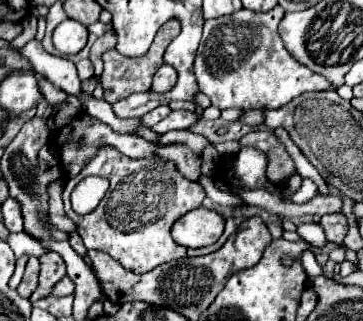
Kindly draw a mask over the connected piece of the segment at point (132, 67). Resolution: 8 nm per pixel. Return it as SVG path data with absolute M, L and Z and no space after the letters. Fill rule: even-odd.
M169 19L155 35L155 41L151 43L149 51L141 57L125 57L125 55L119 55L115 49L107 51L103 55L103 63L105 63L105 69L103 69L103 75L101 75L101 81L103 81L103 89L105 89L105 101L107 103L117 103L119 99L125 99L129 97L131 93L139 93L139 91L149 91L151 89L151 73L155 75L155 71L163 65L163 53L167 49L167 45L179 35L181 31L181 23L177 19Z

